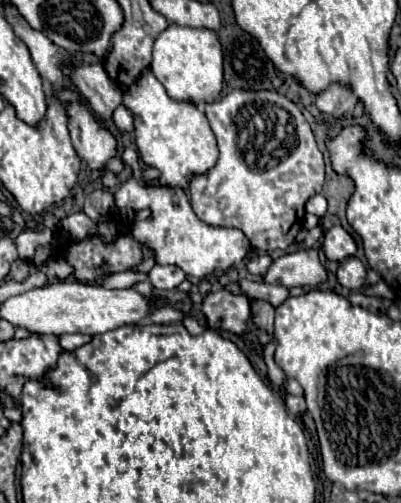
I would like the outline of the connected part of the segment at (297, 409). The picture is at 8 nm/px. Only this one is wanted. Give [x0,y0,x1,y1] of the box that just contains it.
[285,394,307,416]

